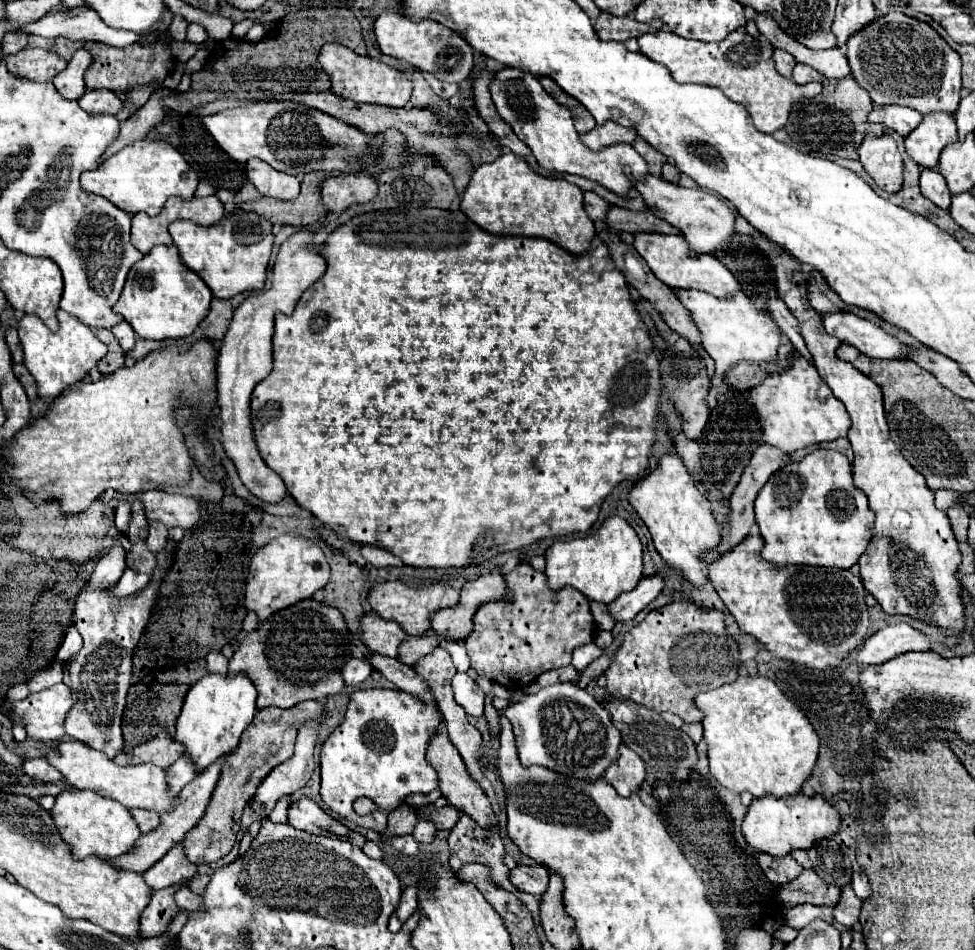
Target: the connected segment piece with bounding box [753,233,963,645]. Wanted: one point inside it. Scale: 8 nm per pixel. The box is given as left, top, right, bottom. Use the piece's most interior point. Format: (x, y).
(909, 567)

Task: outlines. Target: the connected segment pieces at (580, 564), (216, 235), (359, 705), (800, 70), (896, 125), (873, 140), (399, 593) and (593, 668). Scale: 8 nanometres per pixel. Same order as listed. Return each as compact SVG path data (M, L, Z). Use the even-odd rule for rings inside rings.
M609 517L597 533L589 537L577 537L569 541L555 541L547 553L547 583L553 591L563 589L565 585L581 591L589 601L609 603L615 601L621 593L631 591L643 577L642 544L633 531L633 527L621 517Z
M239 213L221 219L217 225L199 227L191 221L175 221L169 225L179 257L189 265L211 289L213 297L229 299L243 291L257 291L265 285L265 269L271 257L273 233L271 223L255 213Z
M363 689L355 691L351 695L345 721L331 733L331 737L321 747L321 799L323 803L337 815L341 815L347 821L357 823L359 827L373 829L377 833L385 831L387 827L387 813L397 809L407 795L413 793L431 793L437 789L437 775L435 769L425 761L425 747L429 741L429 735L437 731L441 725L441 715L433 705L421 705L413 695L405 691L393 691L393 689ZM369 797L373 799L379 809L369 815L357 815L353 809L355 799Z
M797 63L795 65L795 83L805 83L805 81L815 81L815 75L821 75L819 71L815 71L809 65Z
M875 105L869 113L869 121L881 123L887 129L897 131L899 135L909 135L919 123L923 115L917 109L901 107L901 105Z
M885 133L881 137L867 135L859 147L859 161L869 177L887 193L897 193L903 185L903 159L895 139Z
M385 581L379 583L367 597L369 605L373 607L373 611L387 619L387 621L395 621L397 625L401 625L401 629L405 629L407 635L425 635L431 627L431 613L445 609L445 607L455 607L459 601L459 593L449 587L449 585L441 585L441 583L431 583L425 587L407 587L401 581Z
M605 651L599 659L595 659L595 661L593 661L593 663L591 663L583 673L581 673L581 679L579 679L579 683L577 683L577 685L585 689L585 687L587 687L587 685L597 677L597 675L601 675L601 673L611 665L613 657L615 657L613 653L607 653L607 651Z

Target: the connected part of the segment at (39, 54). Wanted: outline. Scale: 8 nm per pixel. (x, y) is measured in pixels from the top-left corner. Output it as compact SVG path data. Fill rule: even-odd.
M27 47L15 55L7 55L5 63L11 73L21 73L31 81L51 81L67 67L67 61L59 53L39 47Z

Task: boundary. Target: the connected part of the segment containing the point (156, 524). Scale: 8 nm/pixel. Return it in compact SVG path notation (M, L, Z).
M157 519L149 521L149 537L147 537L149 549L153 553L157 553L159 549L165 547L165 543L167 543L167 527L161 521L157 521Z

